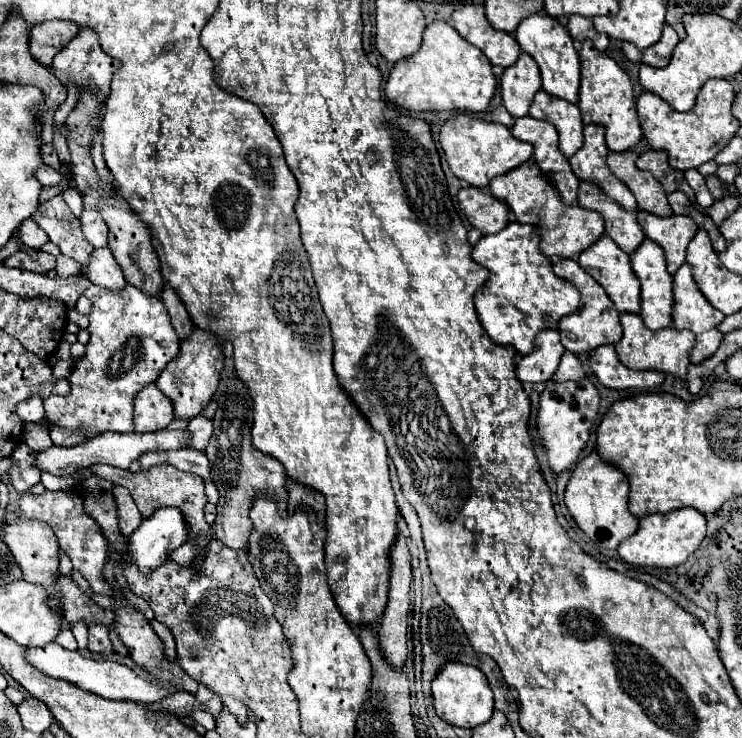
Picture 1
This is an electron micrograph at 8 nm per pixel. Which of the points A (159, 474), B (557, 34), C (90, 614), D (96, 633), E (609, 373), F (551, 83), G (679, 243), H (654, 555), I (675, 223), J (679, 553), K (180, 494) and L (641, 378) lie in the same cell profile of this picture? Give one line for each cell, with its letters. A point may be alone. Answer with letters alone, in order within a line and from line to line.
A K
B F
C
D
E L
G I
H J

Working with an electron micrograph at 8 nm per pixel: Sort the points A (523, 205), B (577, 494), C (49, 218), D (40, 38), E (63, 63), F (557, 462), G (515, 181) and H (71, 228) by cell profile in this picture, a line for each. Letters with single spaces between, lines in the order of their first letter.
A G
B
C H
D
E
F

